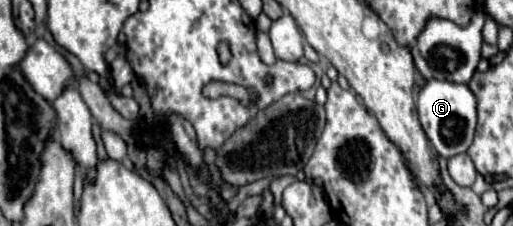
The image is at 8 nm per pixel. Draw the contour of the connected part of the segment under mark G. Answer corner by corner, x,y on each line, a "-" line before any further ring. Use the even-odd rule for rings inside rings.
429,79
421,87
415,105
417,105
417,113
419,113
423,131
427,133
433,149
443,159
465,153
469,149
469,145
473,141
473,133
475,133
475,123
477,123
475,95
473,95
473,91
469,91
469,85

